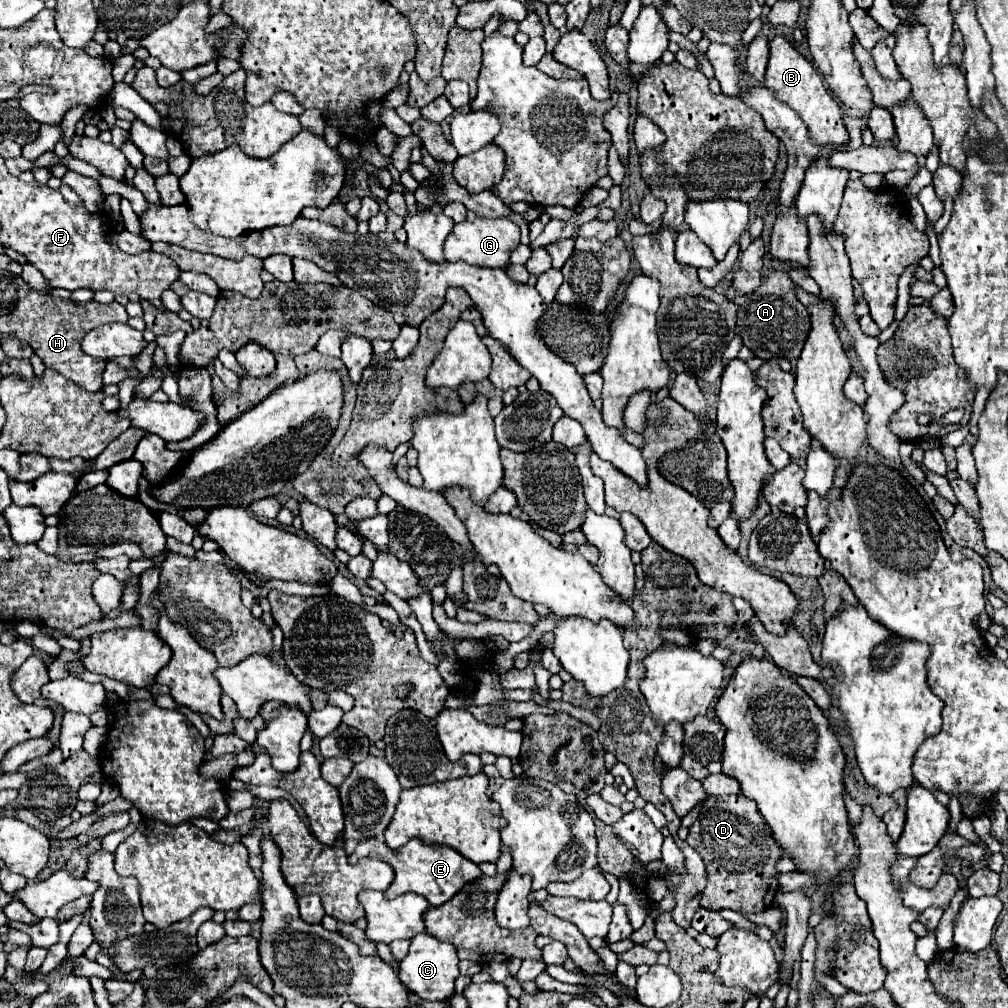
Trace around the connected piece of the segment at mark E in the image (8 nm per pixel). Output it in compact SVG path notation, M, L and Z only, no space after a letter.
M366 840L364 844L358 844L358 848L348 856L348 862L356 864L364 856L380 858L382 862L386 862L394 868L396 888L390 888L394 898L400 894L406 894L406 892L416 892L416 894L424 896L430 902L430 906L440 906L440 904L448 902L452 896L456 896L456 892L462 890L464 884L474 882L476 878L482 876L480 868L474 862L460 856L456 850L452 850L448 846L426 846L420 840L410 840L408 854L402 854L402 858L400 858L400 852L390 850L384 844L384 840Z

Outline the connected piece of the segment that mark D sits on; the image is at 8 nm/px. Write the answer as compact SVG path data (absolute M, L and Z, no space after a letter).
M712 796L702 804L698 820L690 826L686 842L706 864L708 884L700 906L706 910L734 910L740 914L764 912L778 892L776 862L786 852L776 844L758 806L746 796Z

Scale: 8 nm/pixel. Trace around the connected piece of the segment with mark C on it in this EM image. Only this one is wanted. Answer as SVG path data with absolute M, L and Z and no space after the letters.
M426 932L416 934L410 944L408 956L400 962L398 978L400 982L414 994L418 994L422 1000L448 1000L448 996L454 994L454 980L460 976L458 972L458 956L456 948L448 942L440 942L434 936L428 936Z

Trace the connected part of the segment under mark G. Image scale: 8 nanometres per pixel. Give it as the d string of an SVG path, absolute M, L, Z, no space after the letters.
M476 218L474 222L460 222L454 226L452 234L446 238L444 244L444 258L448 262L468 262L476 266L490 266L490 268L506 268L510 260L510 252L520 244L520 228L508 218Z

